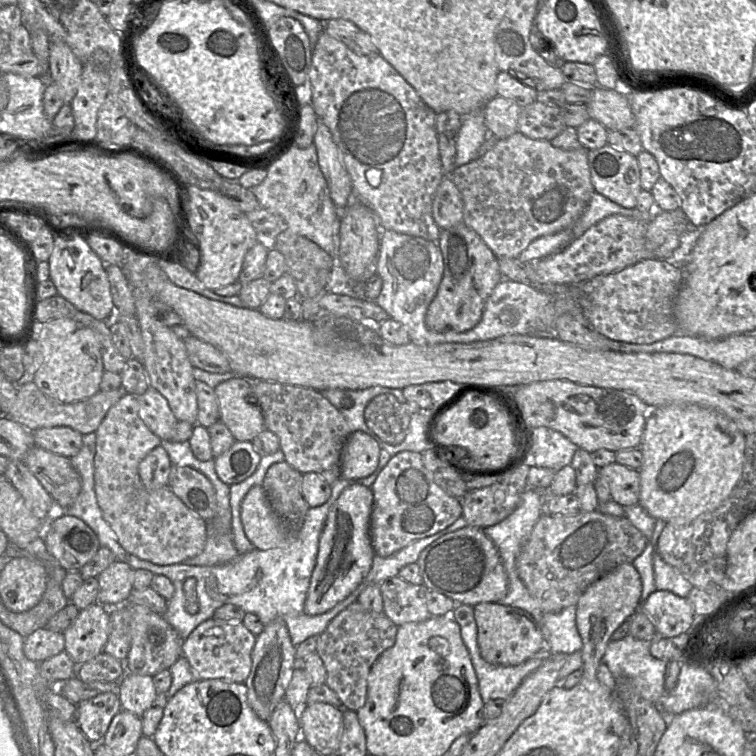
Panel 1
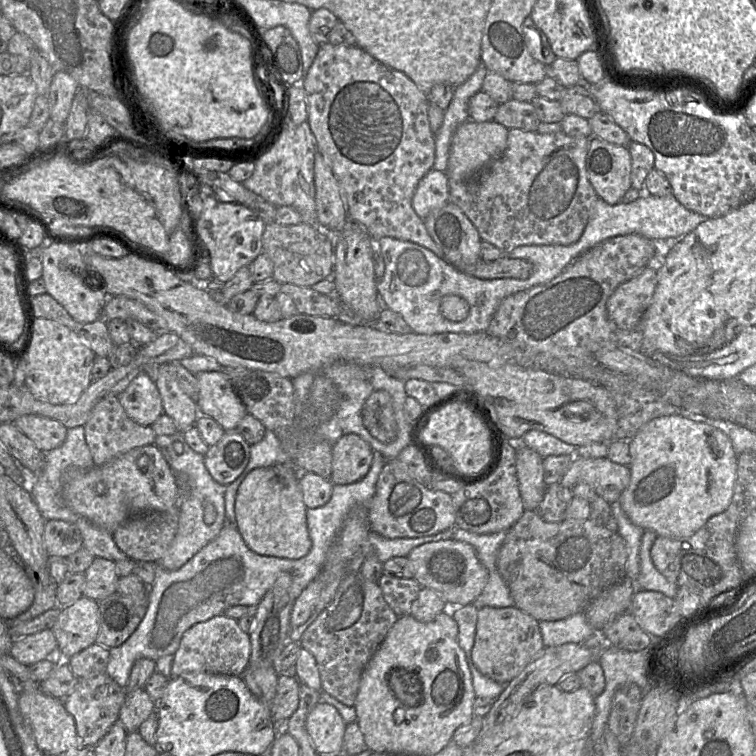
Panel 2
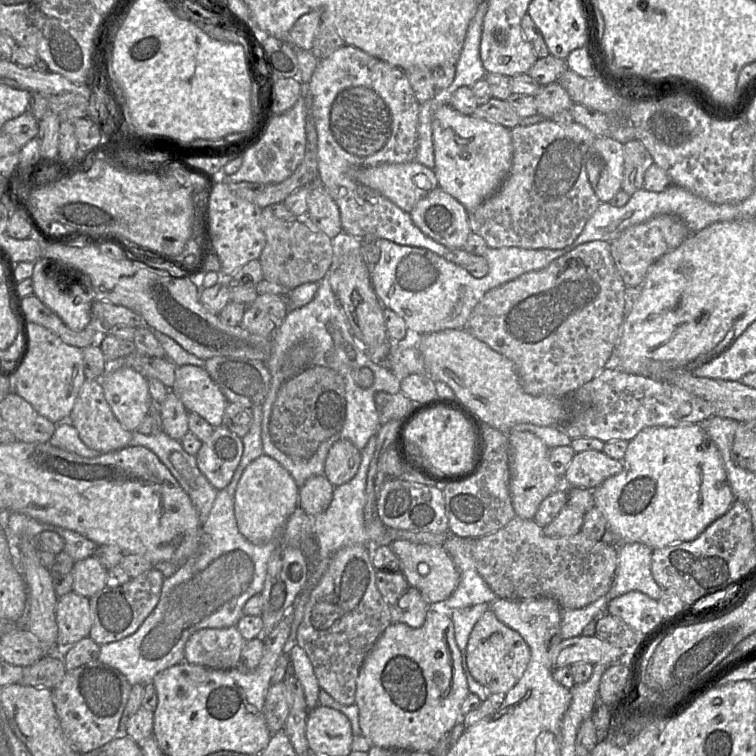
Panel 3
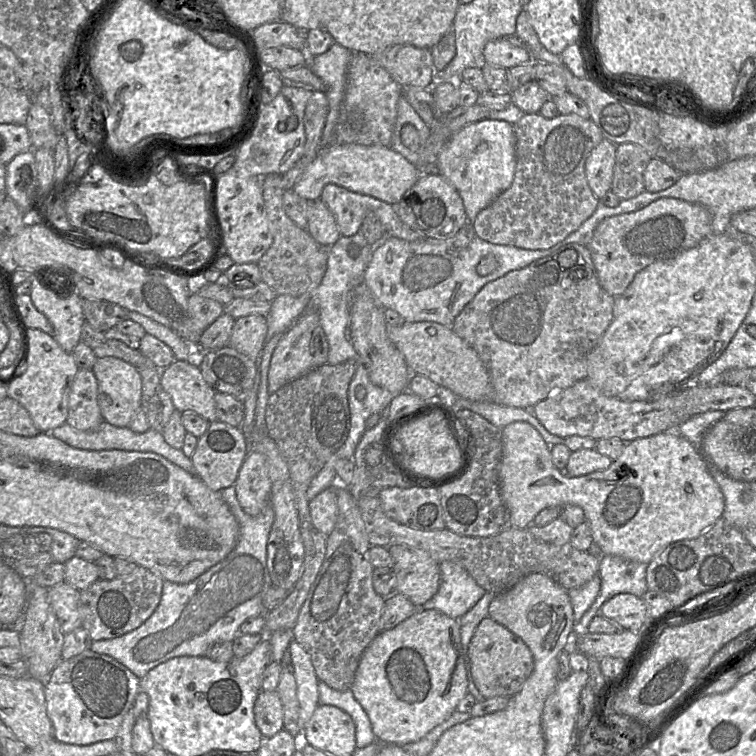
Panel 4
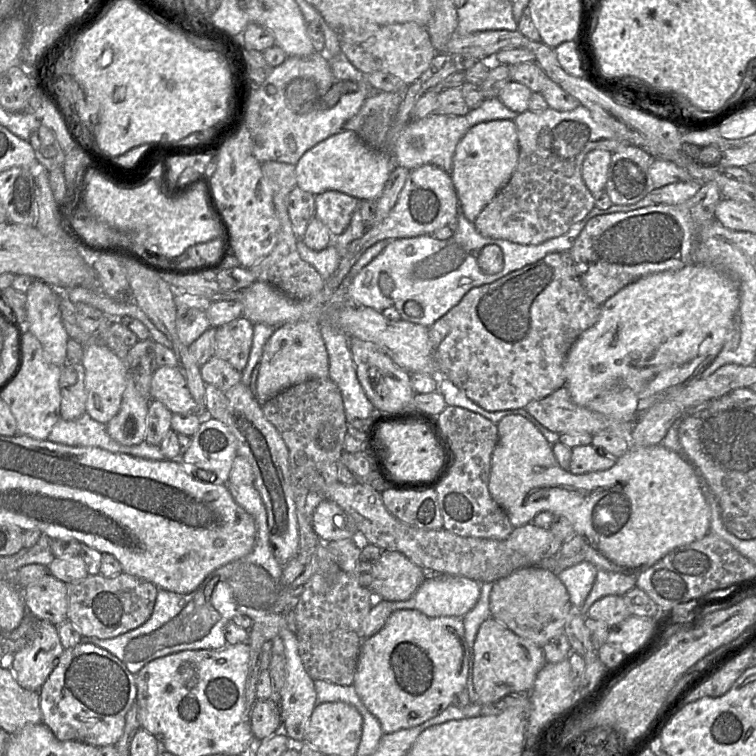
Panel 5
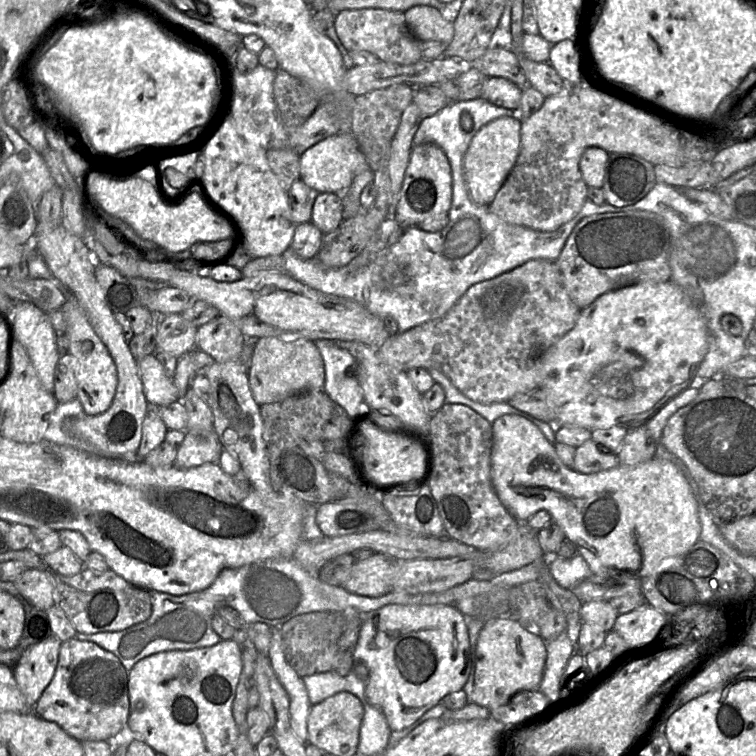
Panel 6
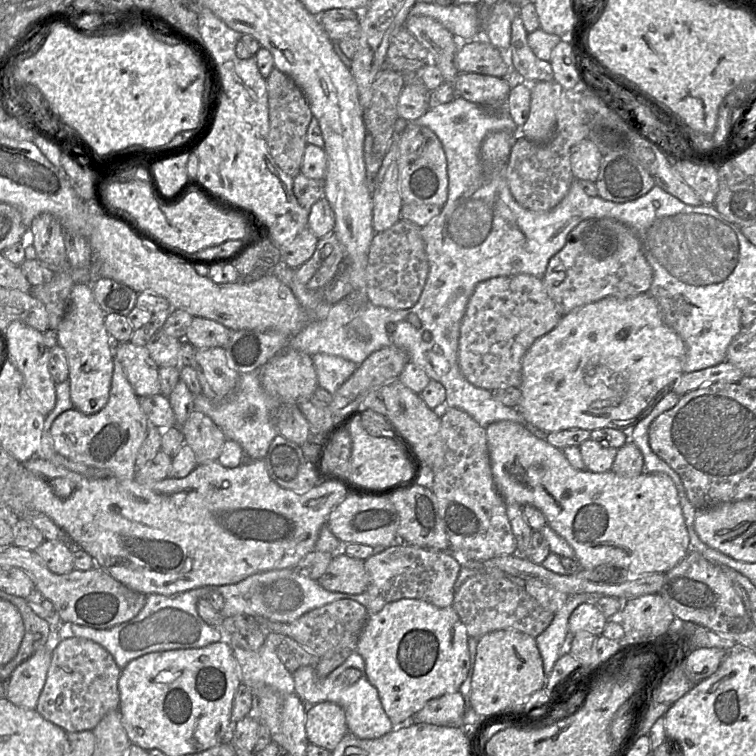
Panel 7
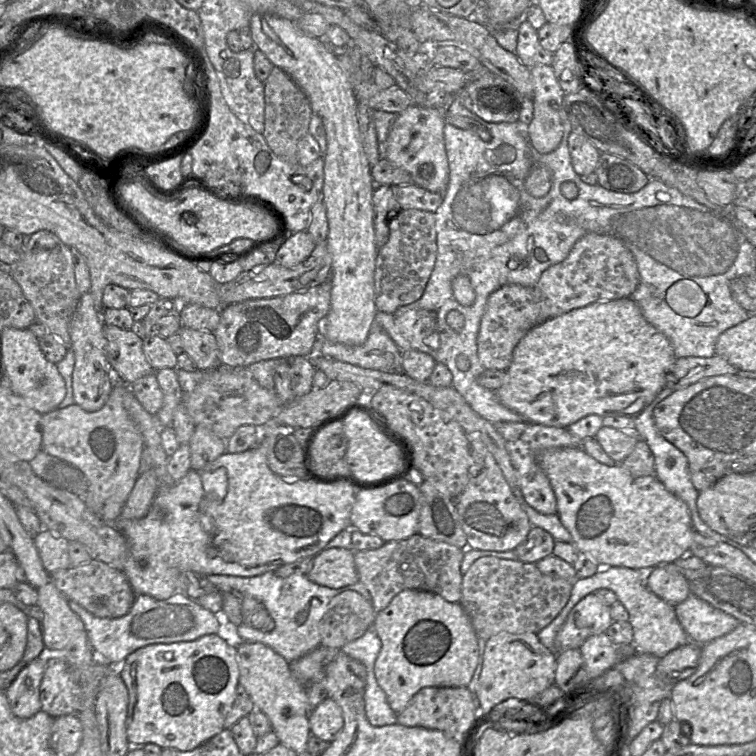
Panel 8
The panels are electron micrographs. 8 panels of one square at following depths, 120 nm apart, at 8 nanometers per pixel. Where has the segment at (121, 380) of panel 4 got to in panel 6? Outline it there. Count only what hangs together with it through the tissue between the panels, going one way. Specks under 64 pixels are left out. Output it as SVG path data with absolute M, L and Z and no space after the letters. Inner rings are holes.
M72 293L68 296L61 310L65 316L65 334L69 339L69 353L75 357L77 399L82 404L86 415L102 414L112 404L117 390L118 373L115 362L105 344L93 330L84 309Z

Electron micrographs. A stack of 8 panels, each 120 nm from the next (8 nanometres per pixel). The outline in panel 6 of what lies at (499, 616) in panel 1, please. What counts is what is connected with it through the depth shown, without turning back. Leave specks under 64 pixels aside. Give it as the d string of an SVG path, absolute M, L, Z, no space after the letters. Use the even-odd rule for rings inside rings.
M499 617L486 621L477 640L477 664L472 702L489 710L506 704L510 698L522 691L537 690L541 684L547 660L546 641L535 631L517 619Z

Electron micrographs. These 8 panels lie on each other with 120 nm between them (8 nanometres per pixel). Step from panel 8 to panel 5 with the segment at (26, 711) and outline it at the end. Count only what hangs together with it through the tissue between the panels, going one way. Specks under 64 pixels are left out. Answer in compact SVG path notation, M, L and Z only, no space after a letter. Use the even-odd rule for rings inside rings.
M41 620L35 636L13 655L11 670L17 682L28 690L39 691L63 650L57 626Z

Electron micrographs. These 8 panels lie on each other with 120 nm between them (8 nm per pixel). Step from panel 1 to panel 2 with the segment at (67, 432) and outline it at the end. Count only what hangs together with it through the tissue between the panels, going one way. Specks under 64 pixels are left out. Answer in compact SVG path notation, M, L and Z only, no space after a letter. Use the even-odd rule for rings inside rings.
M36 414L20 416L14 424L43 452L61 446L68 429L55 419Z

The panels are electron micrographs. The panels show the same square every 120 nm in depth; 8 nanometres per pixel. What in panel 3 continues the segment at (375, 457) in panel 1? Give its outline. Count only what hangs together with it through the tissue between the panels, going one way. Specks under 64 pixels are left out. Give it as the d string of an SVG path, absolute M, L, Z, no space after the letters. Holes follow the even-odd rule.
M338 440L326 457L324 475L334 486L349 482L357 473L361 463L361 451L349 440Z

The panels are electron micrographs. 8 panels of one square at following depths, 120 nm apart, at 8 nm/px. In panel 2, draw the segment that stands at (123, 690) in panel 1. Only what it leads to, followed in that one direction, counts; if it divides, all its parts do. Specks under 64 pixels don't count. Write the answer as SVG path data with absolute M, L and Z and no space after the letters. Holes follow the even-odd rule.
M144 688L127 692L119 714L119 721L127 733L138 731L140 725L155 712L156 704Z

